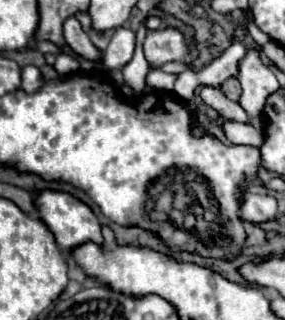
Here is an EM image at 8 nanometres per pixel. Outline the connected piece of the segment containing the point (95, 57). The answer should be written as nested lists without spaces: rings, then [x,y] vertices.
[[[69,16],[63,22],[63,36],[65,42],[73,48],[73,52],[77,52],[79,56],[91,60],[91,62],[99,62],[101,60],[101,52],[91,44],[91,40],[87,38],[87,34],[83,32],[79,20],[75,16]]]

